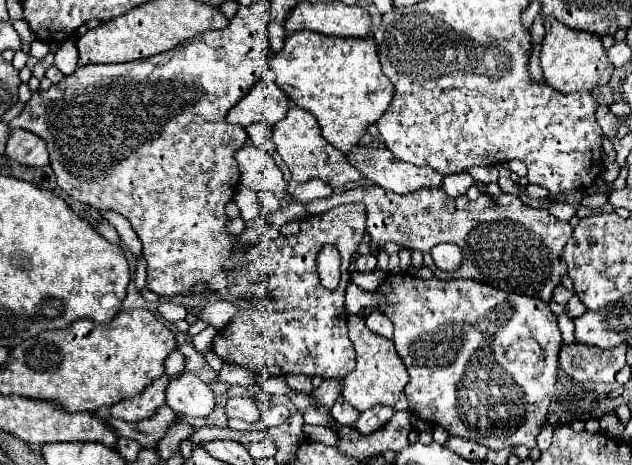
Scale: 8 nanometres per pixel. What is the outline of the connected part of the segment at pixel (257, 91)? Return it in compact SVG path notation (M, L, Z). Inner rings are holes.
M256 81L248 95L240 99L226 115L226 121L232 125L248 127L252 123L276 125L290 107L290 99L284 91L272 81Z

